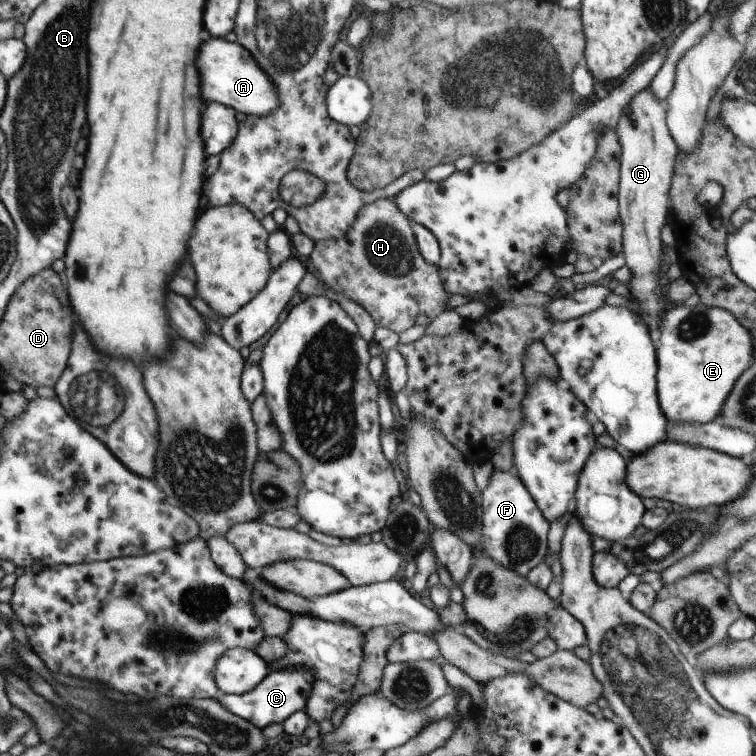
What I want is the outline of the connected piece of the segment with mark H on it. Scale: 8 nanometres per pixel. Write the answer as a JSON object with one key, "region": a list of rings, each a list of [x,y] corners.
{"region":[[[393,199],[376,200],[368,204],[360,216],[352,222],[352,228],[344,238],[320,240],[315,242],[315,247],[309,256],[309,267],[324,282],[326,288],[344,294],[358,306],[362,306],[374,319],[377,327],[389,328],[402,334],[416,324],[420,314],[426,314],[433,321],[441,312],[448,309],[449,295],[444,290],[440,280],[437,265],[431,265],[420,254],[416,237],[414,236],[411,220],[394,204]]]}

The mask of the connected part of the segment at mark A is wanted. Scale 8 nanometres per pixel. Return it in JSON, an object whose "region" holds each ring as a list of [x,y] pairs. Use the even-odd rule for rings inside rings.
{"region":[[[206,35],[204,52],[200,52],[200,72],[204,72],[204,104],[218,102],[231,107],[235,112],[250,116],[272,114],[280,100],[274,82],[260,68],[251,52],[240,43]]]}

